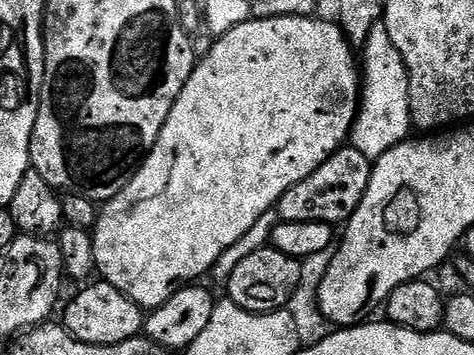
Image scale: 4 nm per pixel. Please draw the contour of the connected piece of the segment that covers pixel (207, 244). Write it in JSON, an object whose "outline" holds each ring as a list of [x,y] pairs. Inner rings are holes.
{"outline":[[[318,16],[261,18],[241,23],[241,27],[233,27],[225,36],[214,42],[215,46],[207,53],[207,58],[200,60],[189,75],[181,95],[177,95],[177,103],[173,103],[173,111],[169,111],[169,119],[165,119],[165,127],[161,127],[161,135],[157,135],[157,143],[143,158],[143,164],[136,169],[133,179],[113,200],[100,208],[99,218],[93,230],[93,251],[95,252],[95,268],[98,276],[107,281],[117,291],[121,291],[133,303],[137,303],[144,311],[161,307],[169,295],[173,295],[177,287],[198,282],[203,276],[214,270],[217,259],[261,219],[261,215],[272,212],[278,206],[281,195],[289,191],[301,179],[309,179],[325,159],[329,159],[338,149],[348,144],[351,129],[355,125],[355,116],[359,114],[359,98],[361,96],[361,69],[357,64],[357,53],[347,42],[346,35],[339,30],[334,20],[318,21]]]}

